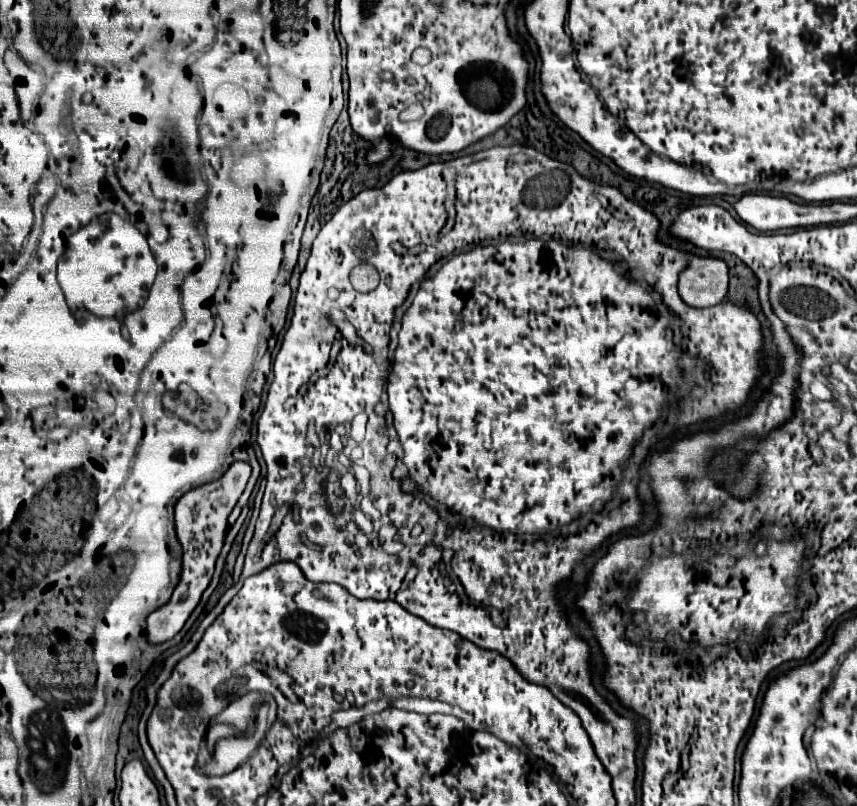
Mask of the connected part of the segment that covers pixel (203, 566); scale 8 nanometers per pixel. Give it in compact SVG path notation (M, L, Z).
M234 462L232 468L220 480L214 480L214 482L204 484L196 490L190 490L178 500L178 504L176 504L176 534L178 534L178 540L184 550L182 578L172 594L172 600L148 616L146 632L148 632L150 642L154 642L154 644L166 642L174 634L178 634L182 630L184 622L188 620L188 616L192 614L192 610L196 608L196 604L200 602L202 592L208 588L208 584L212 580L216 558L218 558L218 554L224 546L224 540L226 540L228 516L234 510L238 498L242 496L248 478L250 478L250 464Z

